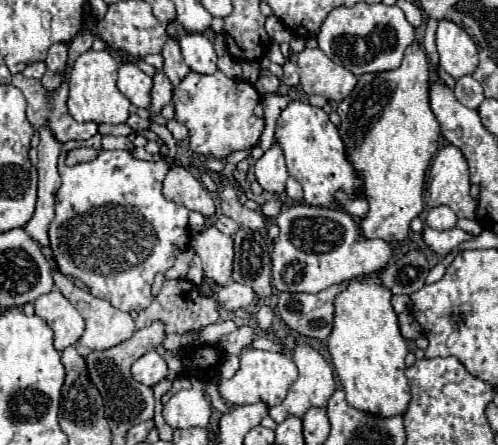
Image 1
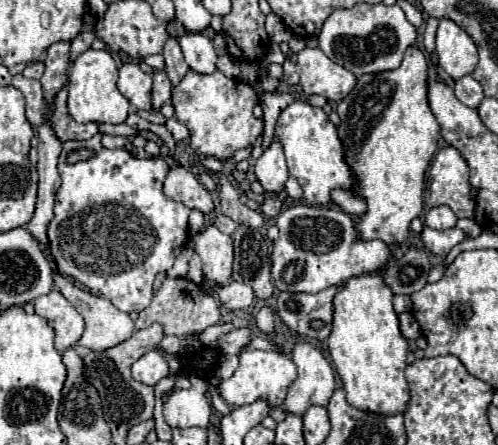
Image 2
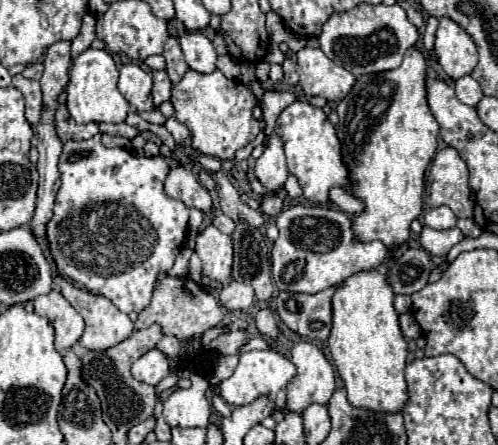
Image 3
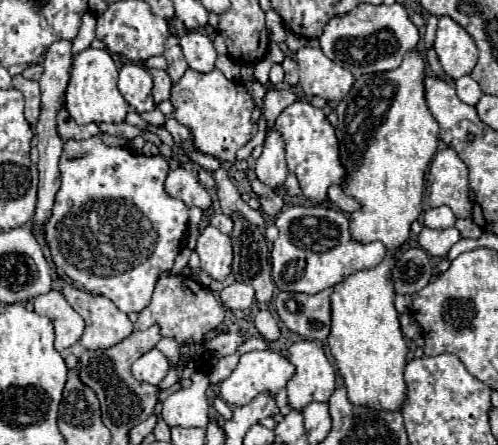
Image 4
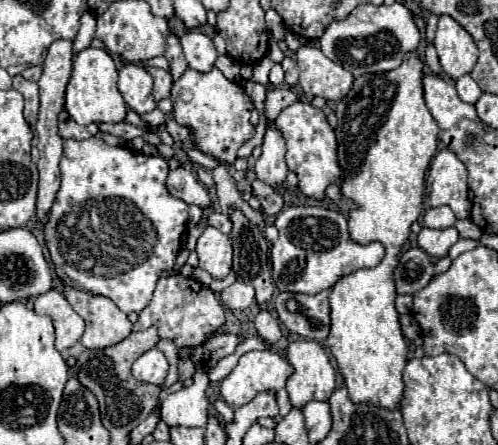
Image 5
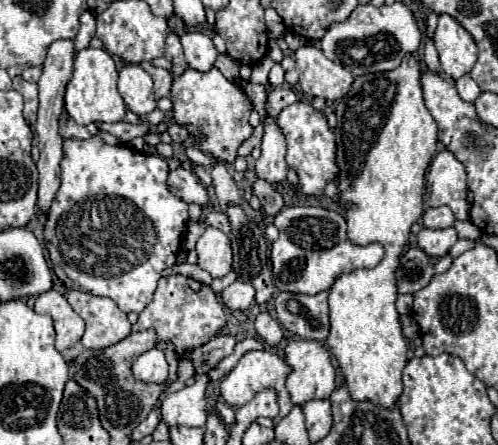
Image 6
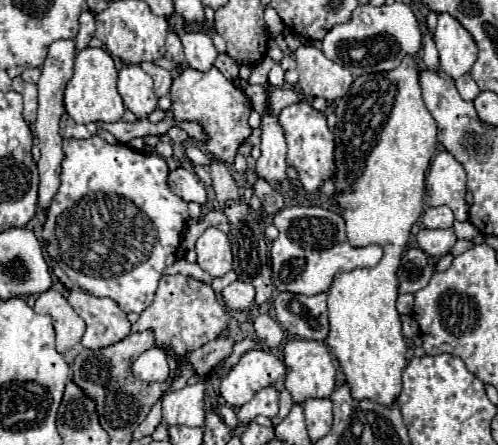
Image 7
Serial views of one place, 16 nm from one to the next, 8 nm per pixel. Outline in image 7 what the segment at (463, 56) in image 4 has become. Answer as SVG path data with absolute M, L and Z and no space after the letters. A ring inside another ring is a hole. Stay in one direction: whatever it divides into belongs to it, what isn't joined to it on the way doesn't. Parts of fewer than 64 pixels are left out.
M440 14L434 32L434 42L440 54L442 70L454 80L470 72L478 58L478 46L472 34L452 16Z

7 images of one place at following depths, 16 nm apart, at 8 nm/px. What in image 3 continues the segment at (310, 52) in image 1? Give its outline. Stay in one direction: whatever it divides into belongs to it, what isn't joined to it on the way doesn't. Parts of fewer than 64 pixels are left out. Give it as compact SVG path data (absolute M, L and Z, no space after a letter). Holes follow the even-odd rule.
M302 48L296 54L296 64L306 96L318 94L330 102L340 102L356 82L352 72L334 64L320 48Z

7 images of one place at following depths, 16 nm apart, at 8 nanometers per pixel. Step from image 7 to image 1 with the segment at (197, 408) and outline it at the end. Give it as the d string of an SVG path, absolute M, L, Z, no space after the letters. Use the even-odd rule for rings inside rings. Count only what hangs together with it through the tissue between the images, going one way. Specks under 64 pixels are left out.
M192 378L192 388L182 390L170 398L170 402L164 406L162 414L170 428L192 428L200 426L206 428L212 406L204 396L204 384L196 378Z

